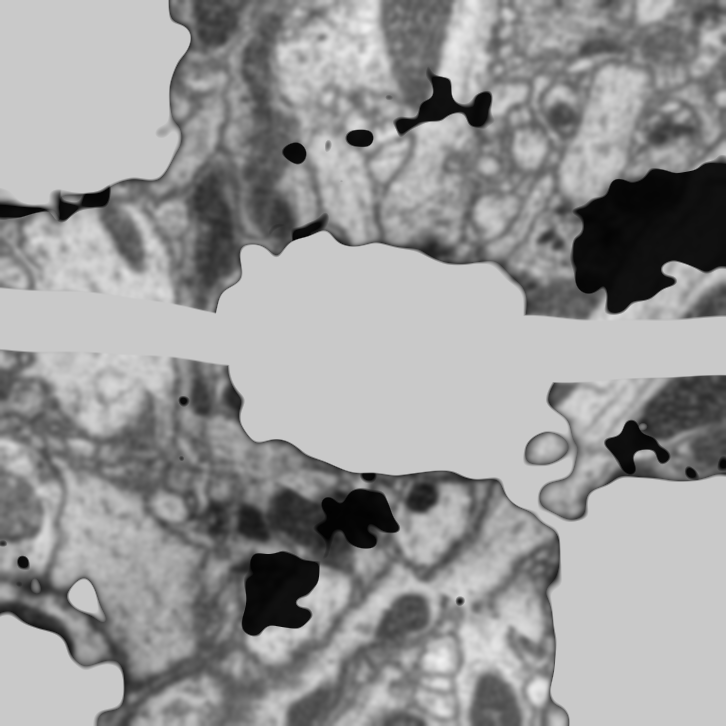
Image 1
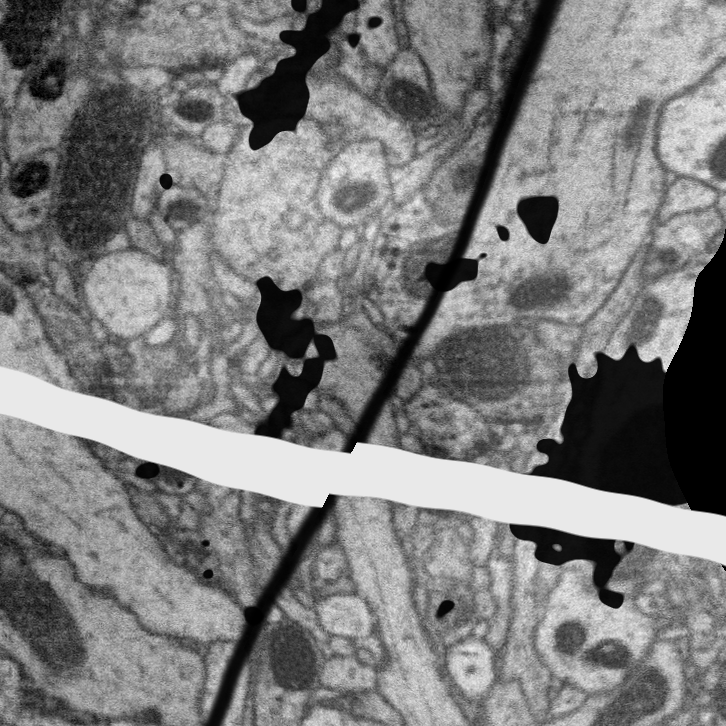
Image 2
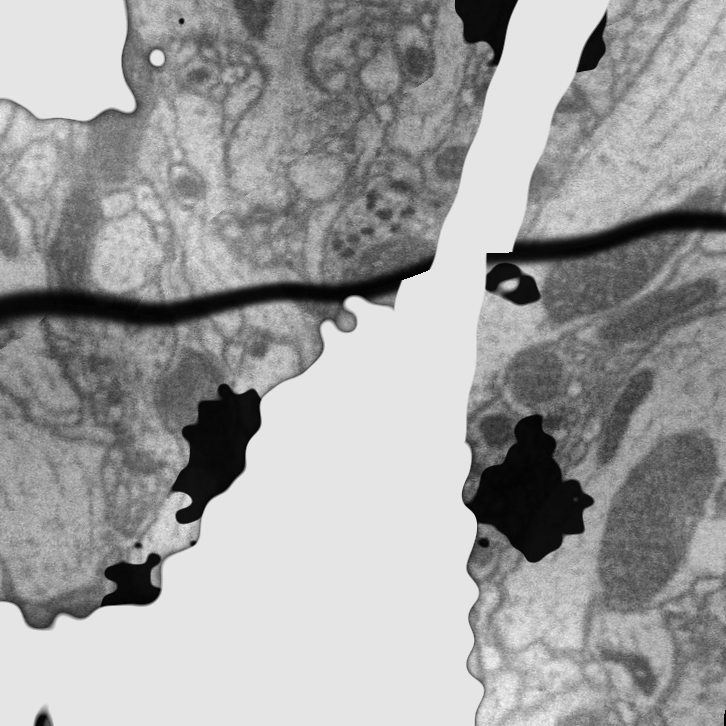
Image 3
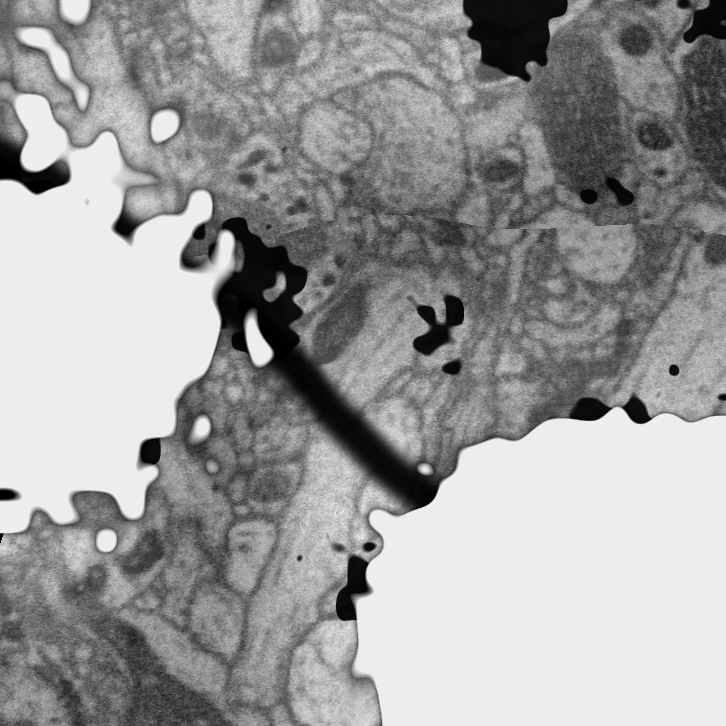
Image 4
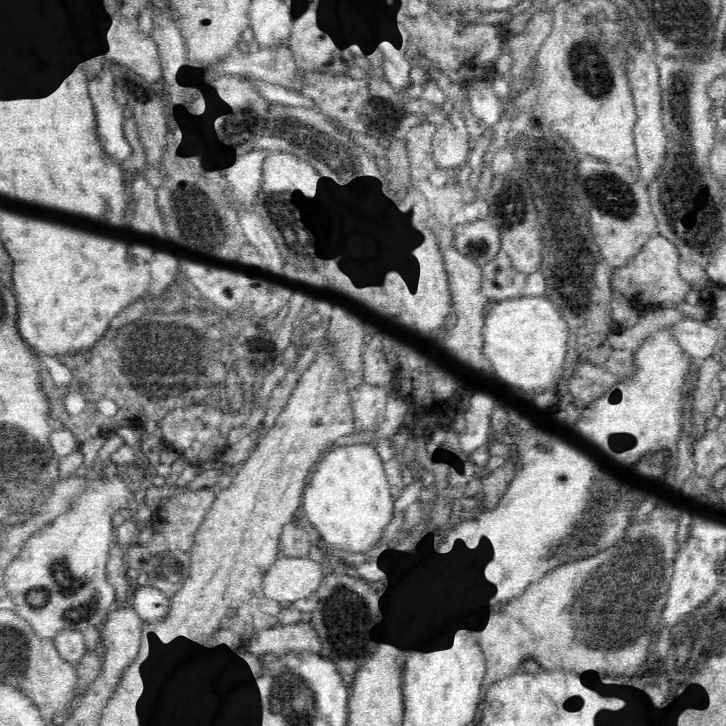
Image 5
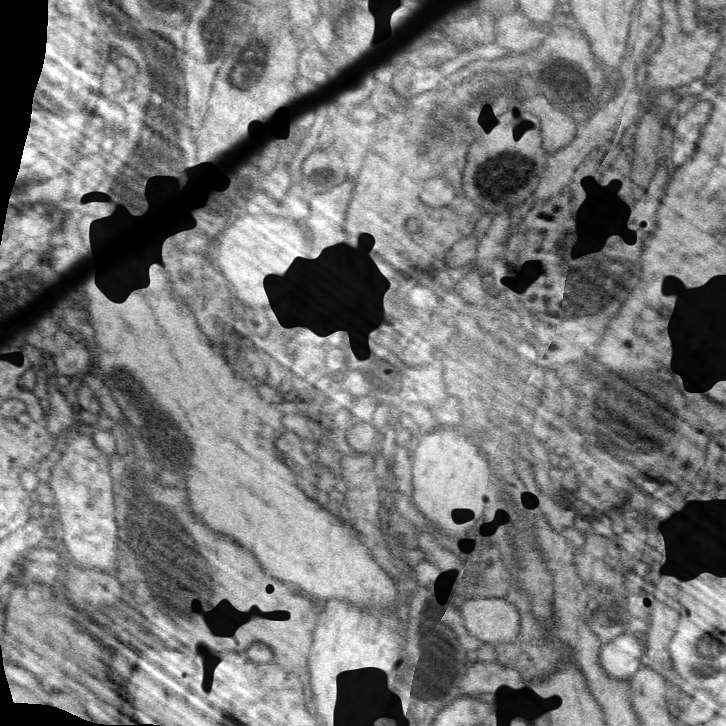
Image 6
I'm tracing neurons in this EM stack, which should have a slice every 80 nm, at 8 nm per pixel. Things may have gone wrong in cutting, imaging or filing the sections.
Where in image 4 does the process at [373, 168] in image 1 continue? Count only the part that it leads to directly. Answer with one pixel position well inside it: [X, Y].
[345, 65]

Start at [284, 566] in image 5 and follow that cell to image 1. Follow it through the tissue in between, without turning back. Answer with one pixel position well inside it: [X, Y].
[440, 657]

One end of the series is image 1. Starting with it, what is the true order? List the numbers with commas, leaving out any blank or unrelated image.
1, 3, 4, 2, 6, 5

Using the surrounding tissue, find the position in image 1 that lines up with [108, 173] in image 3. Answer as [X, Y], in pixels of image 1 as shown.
[249, 223]

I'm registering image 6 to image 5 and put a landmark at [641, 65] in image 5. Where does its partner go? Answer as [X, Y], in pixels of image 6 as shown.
[204, 43]

